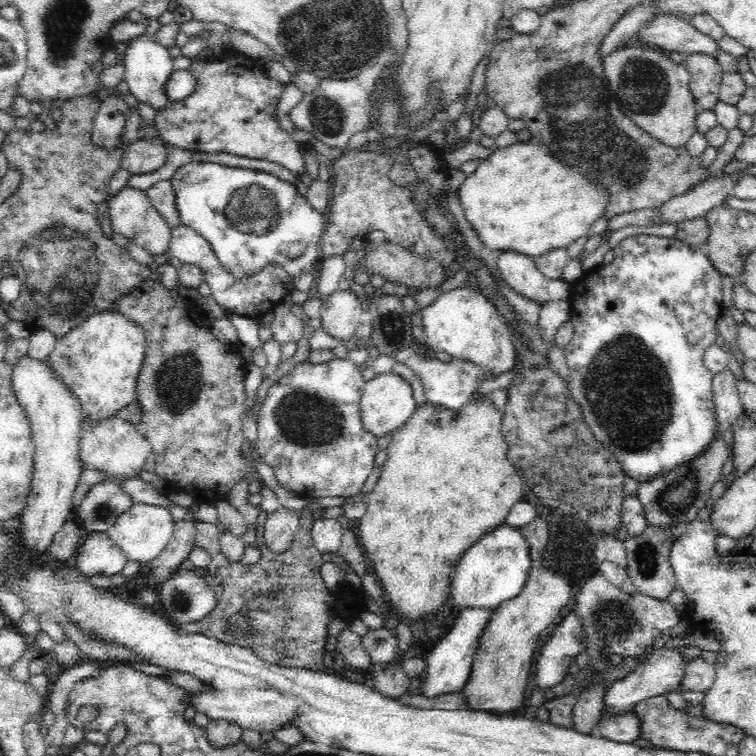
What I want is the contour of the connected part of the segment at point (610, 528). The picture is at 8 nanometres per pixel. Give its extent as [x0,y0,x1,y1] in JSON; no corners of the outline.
[502,348,625,538]

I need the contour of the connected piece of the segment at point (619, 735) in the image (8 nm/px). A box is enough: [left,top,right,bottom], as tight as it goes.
[597,713,640,743]

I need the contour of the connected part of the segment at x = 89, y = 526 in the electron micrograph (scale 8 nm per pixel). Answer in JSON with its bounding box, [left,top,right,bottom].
[74,481,133,532]

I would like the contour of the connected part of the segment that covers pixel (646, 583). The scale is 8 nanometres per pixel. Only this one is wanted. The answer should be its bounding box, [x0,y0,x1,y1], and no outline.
[624,526,675,599]

